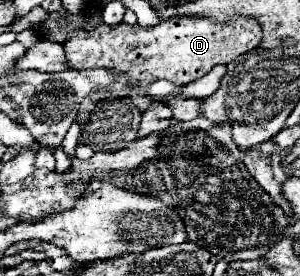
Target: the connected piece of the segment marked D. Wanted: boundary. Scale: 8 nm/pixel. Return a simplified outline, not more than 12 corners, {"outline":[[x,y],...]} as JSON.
{"outline":[[253,17],[101,23],[63,43],[73,69],[127,73],[141,93],[187,85],[257,47]]}

